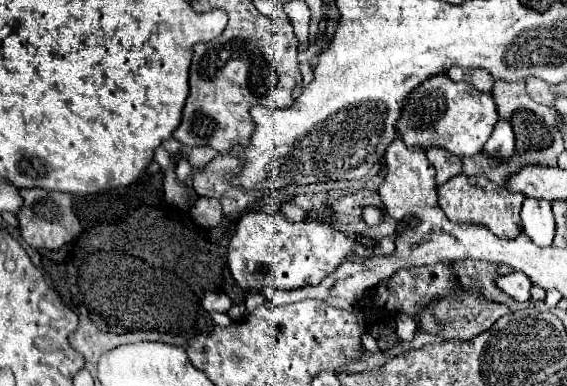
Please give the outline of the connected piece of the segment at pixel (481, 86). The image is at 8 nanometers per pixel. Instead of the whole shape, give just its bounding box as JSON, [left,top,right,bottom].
[447,69,493,93]

